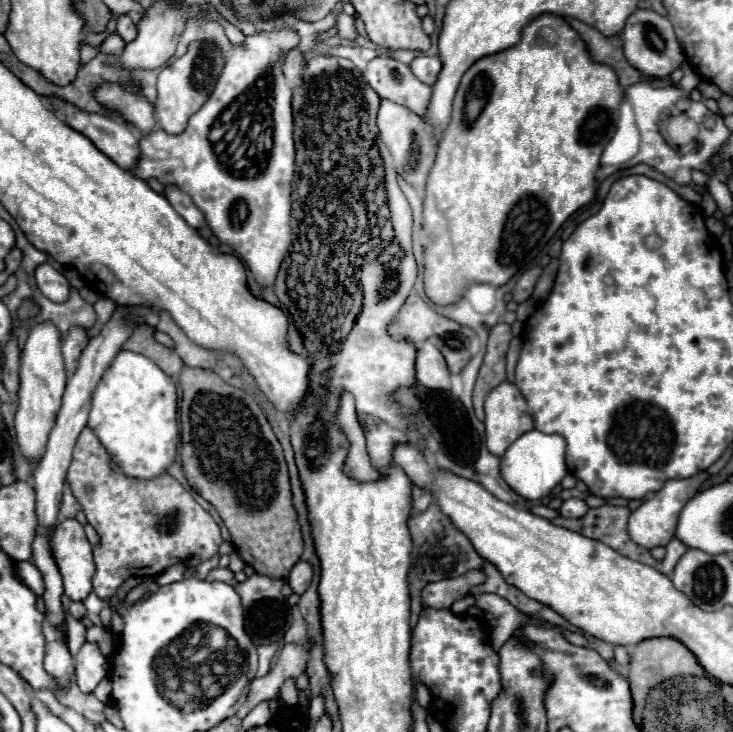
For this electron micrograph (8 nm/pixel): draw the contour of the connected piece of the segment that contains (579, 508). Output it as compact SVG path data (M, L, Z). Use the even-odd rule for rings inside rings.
M569 498L561 504L559 508L559 514L565 516L565 518L579 518L579 516L585 516L587 512L587 504L581 500L581 498Z

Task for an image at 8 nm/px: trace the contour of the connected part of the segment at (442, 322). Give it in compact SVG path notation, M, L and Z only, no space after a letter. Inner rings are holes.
M411 294L393 322L387 326L387 332L393 340L407 340L417 344L419 340L429 340L431 336L441 336L445 332L459 332L459 324L437 314L425 300L417 294Z

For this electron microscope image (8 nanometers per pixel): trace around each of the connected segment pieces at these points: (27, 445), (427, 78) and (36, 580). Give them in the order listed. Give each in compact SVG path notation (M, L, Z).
M51 322L39 324L29 332L27 344L23 348L21 370L19 370L19 392L17 392L19 404L15 412L15 432L17 432L19 452L29 462L37 462L45 454L47 436L55 426L55 418L61 408L65 382L67 382L67 374L65 374L65 364L61 354L61 336Z
M417 56L411 64L411 70L413 70L413 74L421 80L421 82L425 82L425 84L433 84L435 80L437 80L437 74L439 74L439 68L441 68L441 60L439 58L431 58L431 56Z
M17 562L15 564L15 576L37 596L43 594L43 578L39 576L39 570L31 562Z

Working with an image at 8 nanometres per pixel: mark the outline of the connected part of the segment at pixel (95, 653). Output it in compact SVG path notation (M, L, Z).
M85 642L75 656L75 676L81 692L91 694L95 686L107 676L107 658L99 652L97 644Z

